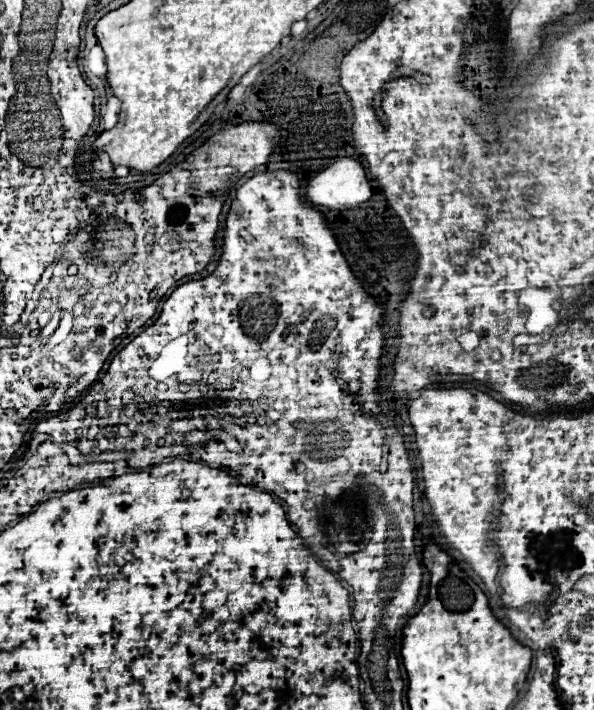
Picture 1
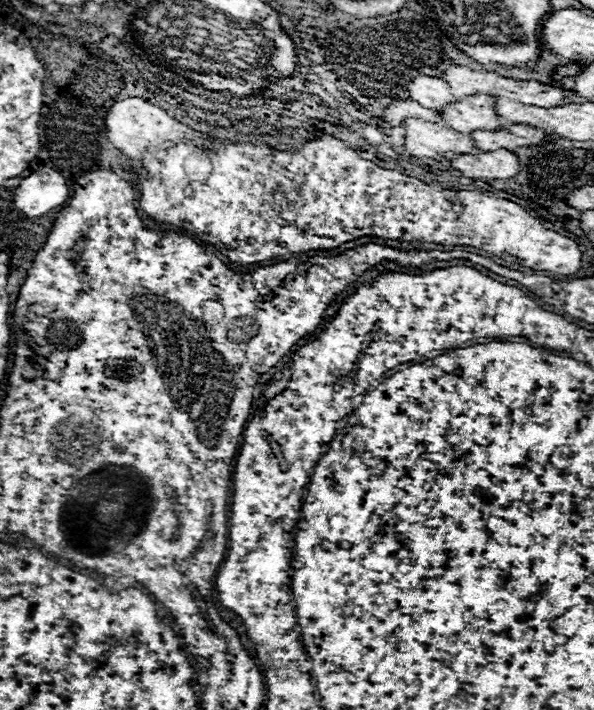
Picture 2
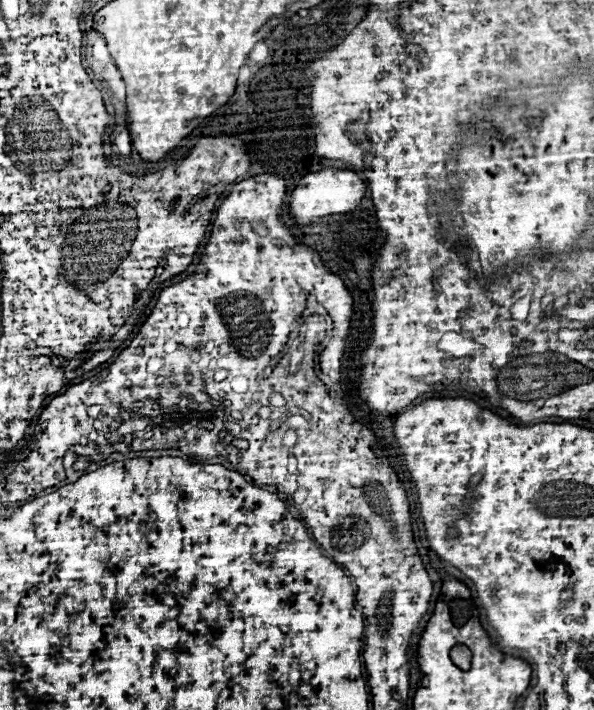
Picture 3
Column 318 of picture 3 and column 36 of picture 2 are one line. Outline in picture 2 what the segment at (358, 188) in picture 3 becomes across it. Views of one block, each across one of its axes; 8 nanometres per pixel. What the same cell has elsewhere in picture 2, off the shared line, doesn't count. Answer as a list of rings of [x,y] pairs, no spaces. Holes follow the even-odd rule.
[[[40,168],[26,176],[20,186],[14,192],[14,206],[26,214],[26,218],[36,218],[42,214],[48,214],[54,208],[60,208],[70,198],[68,180],[54,168]]]

